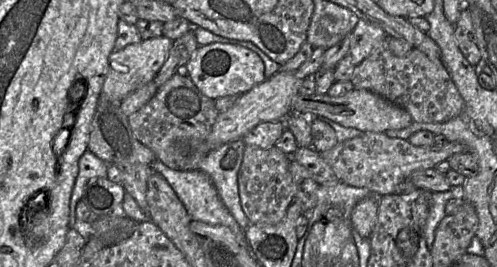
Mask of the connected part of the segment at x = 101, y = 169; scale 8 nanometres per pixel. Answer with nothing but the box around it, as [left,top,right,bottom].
[69,150,108,227]

